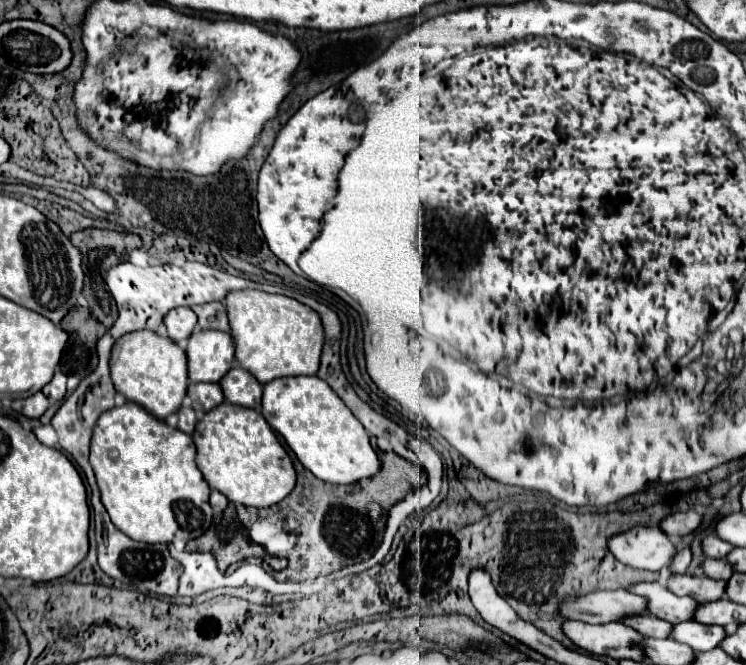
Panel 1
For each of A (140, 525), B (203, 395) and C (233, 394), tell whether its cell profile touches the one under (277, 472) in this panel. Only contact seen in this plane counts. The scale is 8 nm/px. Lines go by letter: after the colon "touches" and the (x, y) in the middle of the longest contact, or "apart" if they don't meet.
A: touches (196, 463)
B: touches (212, 408)
C: touches (241, 405)

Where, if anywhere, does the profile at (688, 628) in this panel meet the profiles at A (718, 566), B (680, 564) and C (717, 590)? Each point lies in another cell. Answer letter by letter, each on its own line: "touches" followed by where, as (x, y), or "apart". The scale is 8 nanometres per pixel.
A: apart
B: apart
C: apart

